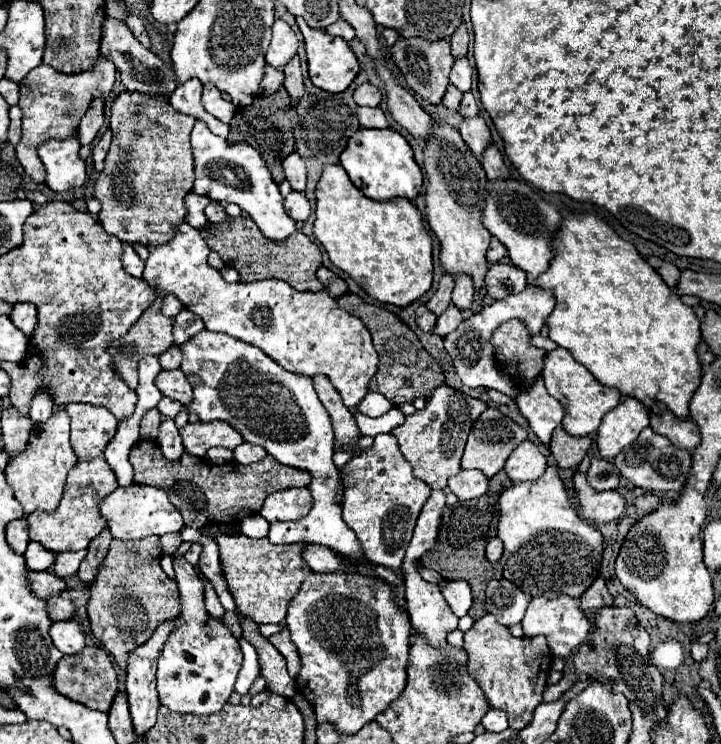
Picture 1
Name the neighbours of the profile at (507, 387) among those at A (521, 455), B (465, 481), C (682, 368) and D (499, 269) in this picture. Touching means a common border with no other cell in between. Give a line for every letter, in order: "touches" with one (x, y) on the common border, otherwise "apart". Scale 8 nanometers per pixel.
A: apart
B: apart
C: touches (554, 296)
D: touches (512, 294)

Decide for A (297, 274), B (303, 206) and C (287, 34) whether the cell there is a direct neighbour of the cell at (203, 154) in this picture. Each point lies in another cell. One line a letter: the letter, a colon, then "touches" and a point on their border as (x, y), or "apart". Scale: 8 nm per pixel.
A: touches (264, 235)
B: touches (287, 212)
C: apart

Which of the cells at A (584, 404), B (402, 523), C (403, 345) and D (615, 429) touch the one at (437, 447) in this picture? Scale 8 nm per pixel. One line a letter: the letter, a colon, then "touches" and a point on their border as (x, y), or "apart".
A: apart
B: touches (409, 462)
C: touches (434, 389)
D: apart

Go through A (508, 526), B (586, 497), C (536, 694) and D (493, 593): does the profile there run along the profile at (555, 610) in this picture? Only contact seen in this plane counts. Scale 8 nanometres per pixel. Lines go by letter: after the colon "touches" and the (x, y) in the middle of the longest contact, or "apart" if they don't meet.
A: touches (554, 597)
B: apart
C: touches (545, 639)
D: touches (525, 610)

